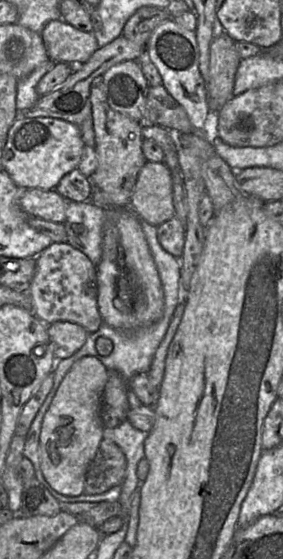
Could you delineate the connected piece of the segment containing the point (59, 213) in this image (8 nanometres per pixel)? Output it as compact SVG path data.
M24 190L19 204L29 216L56 223L64 223L66 219L66 199L56 190Z

